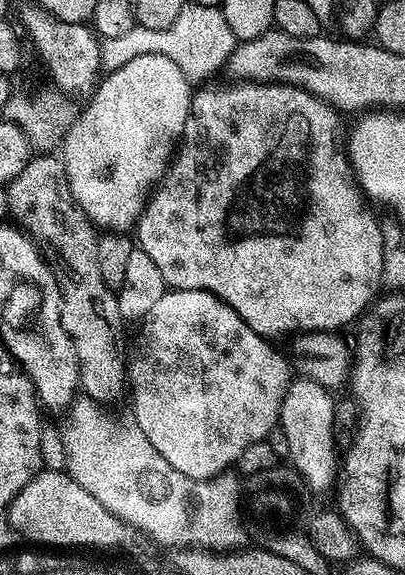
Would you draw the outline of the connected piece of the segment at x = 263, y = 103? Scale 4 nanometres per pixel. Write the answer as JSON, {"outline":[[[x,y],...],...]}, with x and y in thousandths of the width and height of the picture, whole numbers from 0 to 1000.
{"outline":[[[565,144],[551,155],[496,155],[474,163],[467,179],[467,198],[462,200],[462,214],[457,228],[447,235],[442,257],[435,261],[432,271],[407,303],[398,311],[398,320],[380,327],[368,351],[358,357],[358,365],[348,369],[348,379],[333,393],[333,419],[353,437],[363,437],[363,443],[373,443],[373,452],[380,454],[383,464],[393,464],[393,473],[402,477],[410,497],[420,504],[430,503],[499,503],[521,513],[531,513],[543,523],[558,523],[560,529],[593,551],[605,557],[610,569],[620,569],[620,576],[630,576],[640,584],[657,590],[677,590],[674,586],[694,586],[701,579],[711,583],[731,581],[736,576],[842,576],[849,574],[849,565],[869,567],[933,522],[936,511],[946,503],[946,409],[941,407],[946,391],[943,386],[931,386],[921,379],[909,360],[896,357],[896,343],[877,327],[874,313],[867,310],[864,296],[857,292],[854,275],[832,261],[832,203],[820,183],[802,176],[793,176],[778,165],[768,165],[758,158],[748,158],[726,148],[637,148],[632,144]]]}

